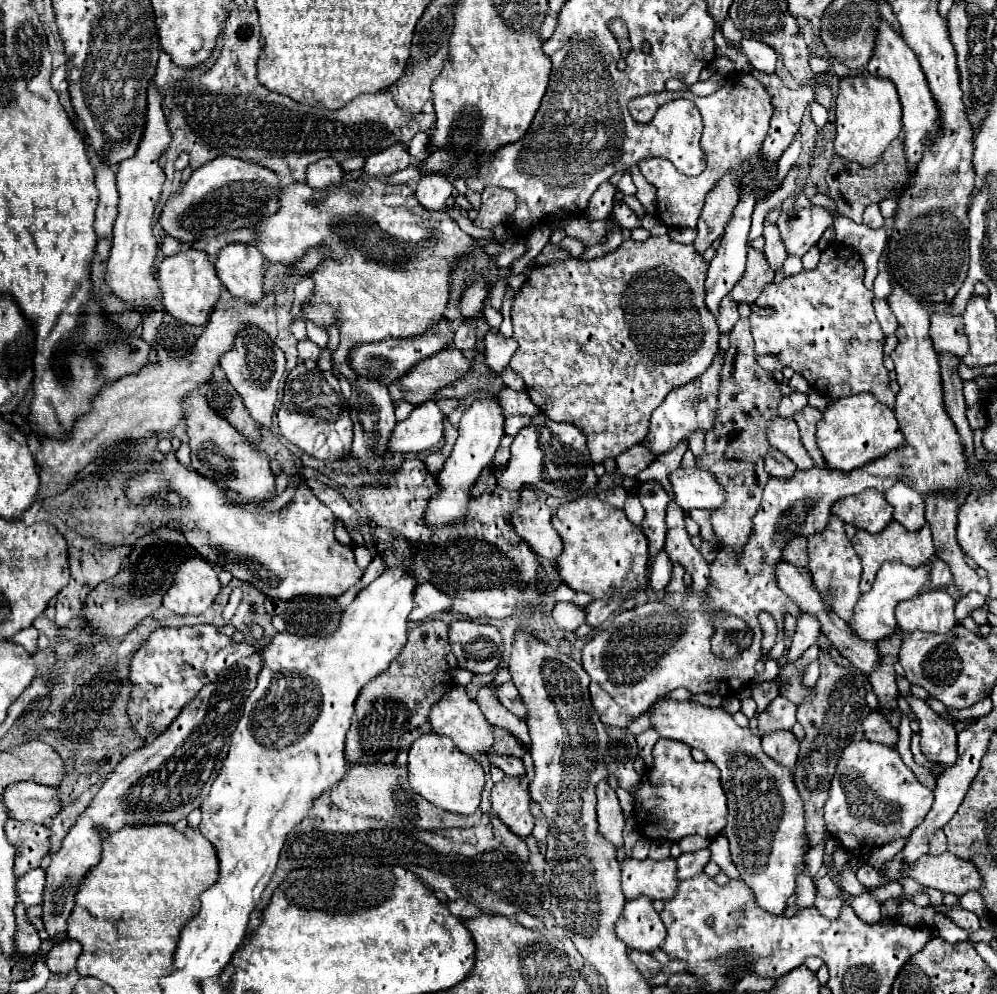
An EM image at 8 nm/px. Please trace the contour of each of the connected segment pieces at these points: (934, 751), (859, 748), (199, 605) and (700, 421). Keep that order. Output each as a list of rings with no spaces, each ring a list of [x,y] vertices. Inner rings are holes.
[[[898,678],[898,690],[900,690],[900,696],[904,696],[910,702],[912,712],[920,720],[922,754],[928,760],[932,760],[944,768],[950,768],[956,762],[956,754],[958,754],[954,726],[950,722],[946,722],[944,718],[940,718],[936,712],[932,712],[924,700],[908,696],[910,682],[906,682],[906,678]]]
[[[870,740],[850,742],[838,760],[824,804],[826,830],[840,840],[846,850],[862,856],[866,848],[888,844],[894,838],[908,838],[910,830],[926,818],[932,802],[934,794],[916,780],[896,748]]]
[[[186,558],[178,566],[174,586],[162,598],[164,608],[176,614],[200,614],[204,612],[220,592],[216,570],[202,558]]]
[[[718,354],[714,358],[714,362],[708,366],[708,370],[700,378],[688,382],[682,388],[674,388],[666,396],[666,400],[652,414],[650,432],[648,432],[646,440],[642,442],[644,446],[648,446],[654,454],[664,454],[664,452],[672,450],[680,440],[688,440],[688,436],[694,430],[702,430],[702,432],[706,433],[712,429],[715,411],[718,406],[718,380],[720,380],[722,362],[724,362],[724,358]]]

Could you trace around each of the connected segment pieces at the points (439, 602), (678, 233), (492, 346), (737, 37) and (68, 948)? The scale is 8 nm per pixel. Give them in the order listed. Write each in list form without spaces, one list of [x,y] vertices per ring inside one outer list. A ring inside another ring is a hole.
[[[420,584],[418,590],[414,590],[414,610],[410,612],[410,622],[422,622],[426,618],[432,618],[438,612],[444,612],[450,606],[450,596],[440,592],[436,586]]]
[[[668,228],[668,234],[680,244],[692,244],[696,238],[696,230],[690,230],[690,228]]]
[[[494,332],[486,334],[484,344],[486,344],[486,352],[484,352],[486,354],[486,364],[498,374],[508,366],[510,358],[516,352],[516,346],[518,346],[514,338],[498,336]]]
[[[730,16],[722,22],[722,34],[724,34],[724,38],[730,40],[730,42],[740,42],[740,40],[742,40],[742,34],[736,30],[734,22],[730,22]]]
[[[64,940],[62,944],[58,944],[56,948],[52,948],[46,954],[46,966],[54,976],[56,974],[66,976],[68,972],[72,972],[76,968],[76,958],[80,956],[80,952],[82,952],[80,942]]]

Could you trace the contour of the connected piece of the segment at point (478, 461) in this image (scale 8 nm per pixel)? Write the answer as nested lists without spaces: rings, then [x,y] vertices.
[[[482,398],[472,402],[472,406],[464,412],[458,424],[458,438],[454,442],[454,450],[446,460],[442,472],[438,474],[438,484],[442,490],[428,504],[426,520],[432,530],[448,526],[456,518],[466,516],[470,502],[470,488],[474,486],[474,480],[480,476],[480,472],[492,466],[492,458],[496,448],[500,446],[502,436],[504,436],[504,414],[498,398]]]

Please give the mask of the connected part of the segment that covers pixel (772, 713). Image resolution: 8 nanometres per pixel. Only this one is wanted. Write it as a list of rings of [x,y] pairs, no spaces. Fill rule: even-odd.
[[[778,696],[772,704],[758,716],[758,736],[766,736],[776,730],[788,730],[796,724],[796,704],[788,698]]]

